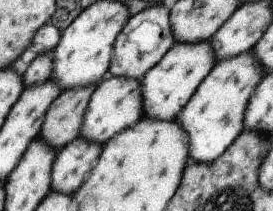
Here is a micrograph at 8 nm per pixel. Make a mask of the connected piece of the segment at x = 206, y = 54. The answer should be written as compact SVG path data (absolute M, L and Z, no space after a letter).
M209 41L174 43L164 57L139 80L143 116L158 121L174 120L214 65L214 53Z

